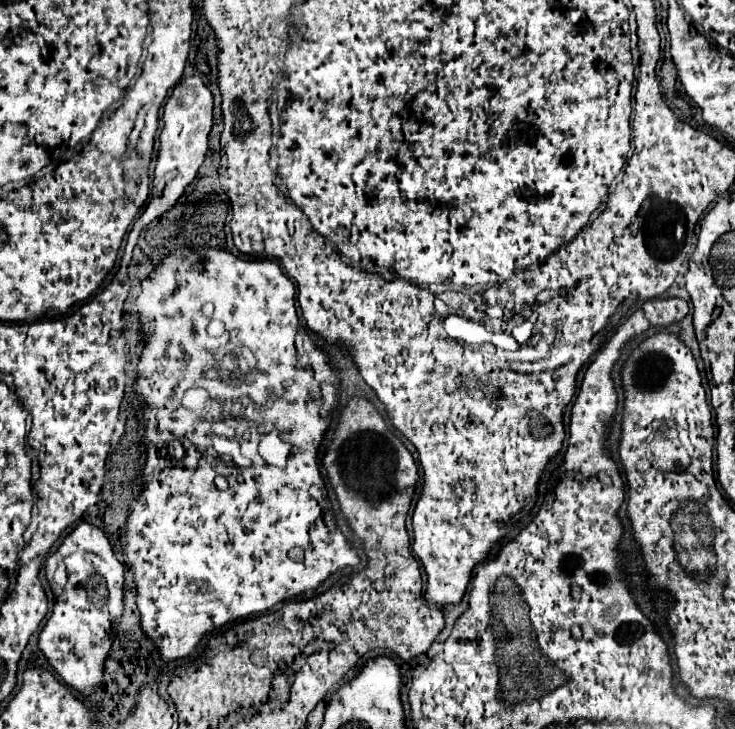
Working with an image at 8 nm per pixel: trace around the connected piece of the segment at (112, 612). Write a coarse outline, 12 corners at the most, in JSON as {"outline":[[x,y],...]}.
{"outline":[[79,524],[47,558],[67,584],[39,648],[89,696],[123,614],[125,568]]}

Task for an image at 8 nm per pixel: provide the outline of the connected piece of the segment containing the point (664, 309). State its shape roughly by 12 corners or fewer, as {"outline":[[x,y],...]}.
{"outline":[[655,298],[643,304],[653,326],[683,320],[689,306],[681,298]]}

